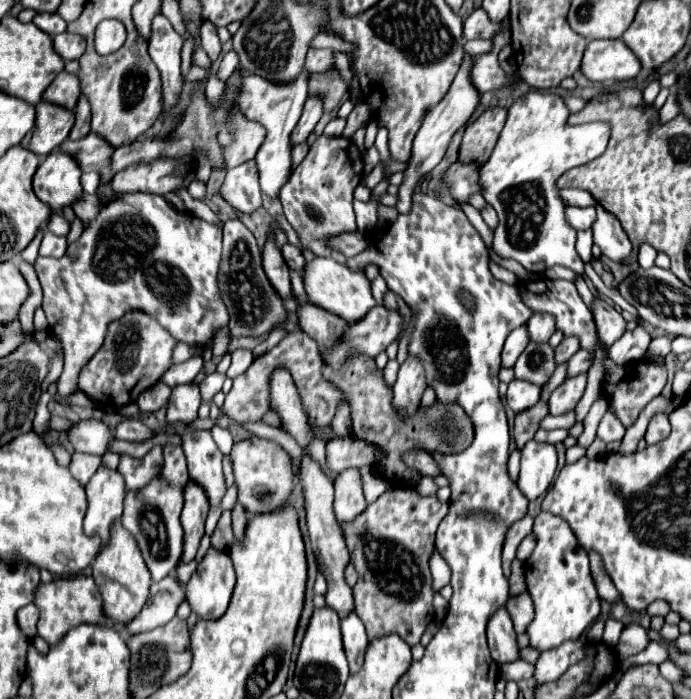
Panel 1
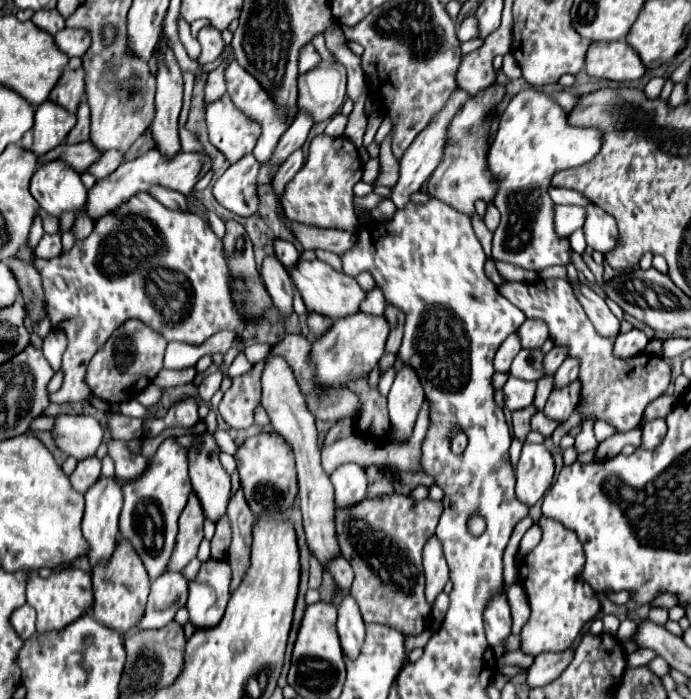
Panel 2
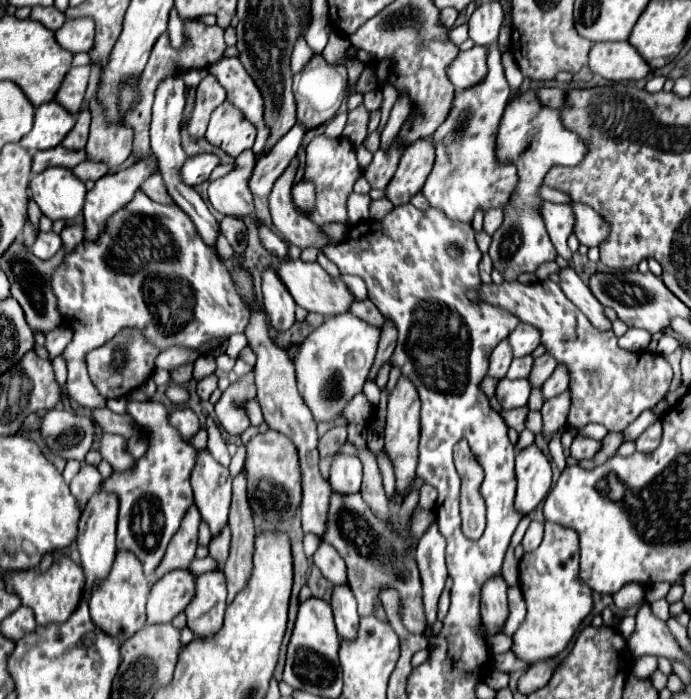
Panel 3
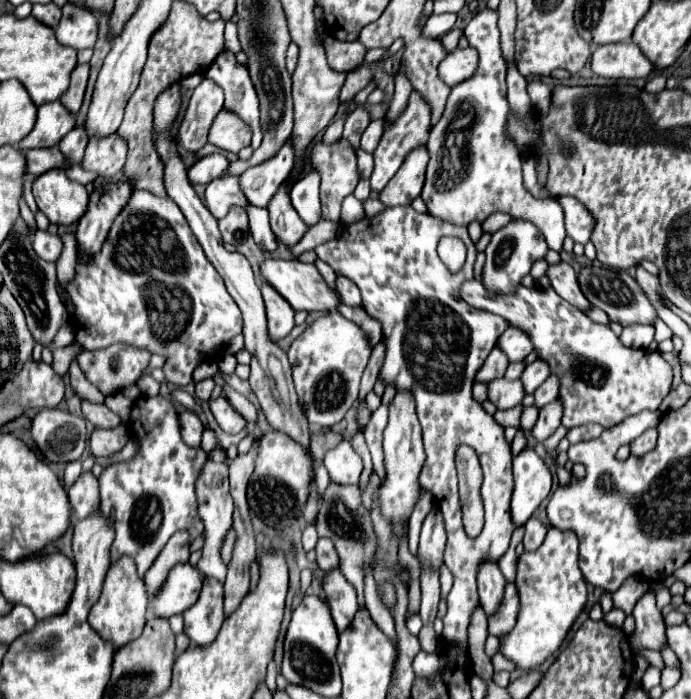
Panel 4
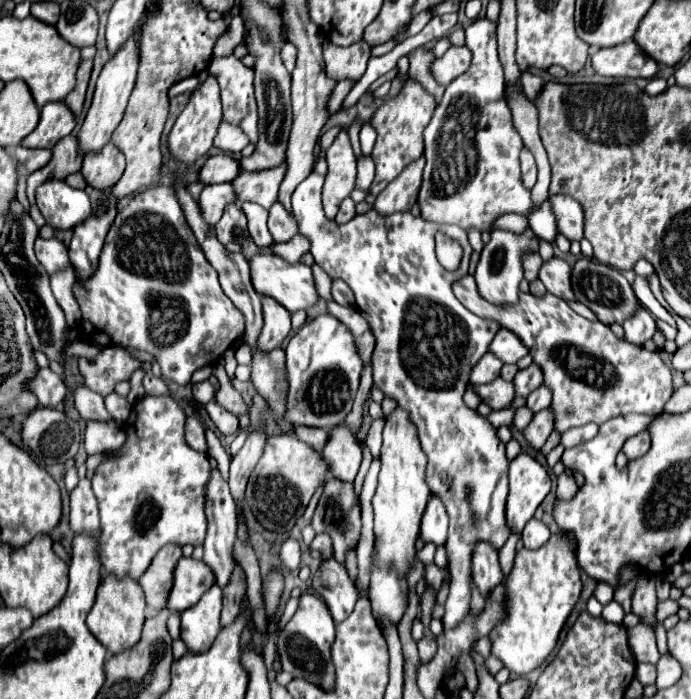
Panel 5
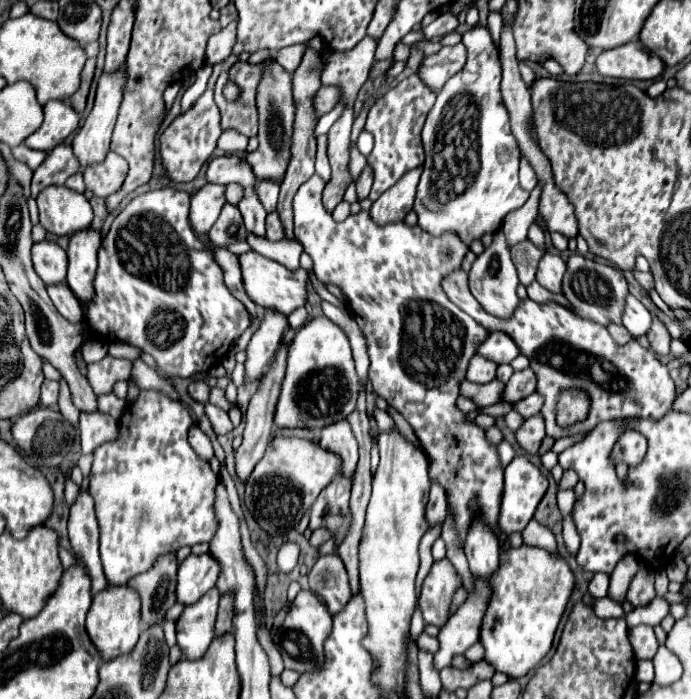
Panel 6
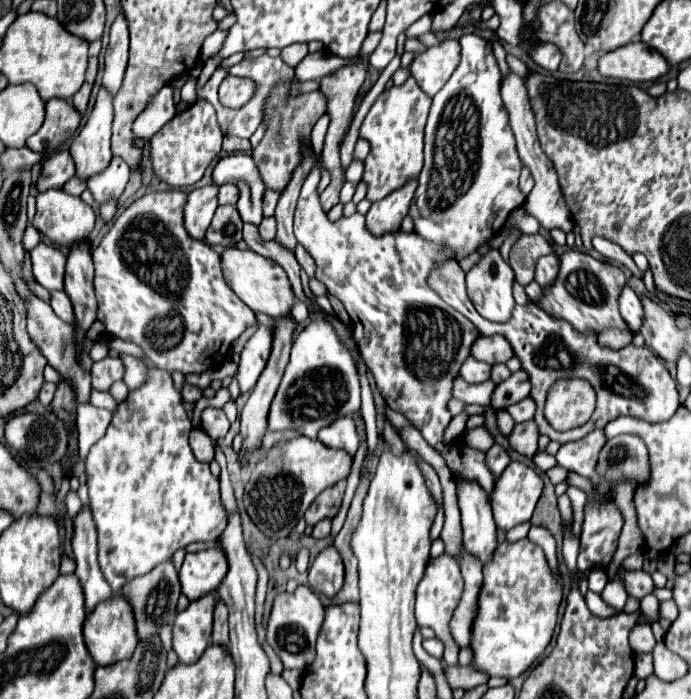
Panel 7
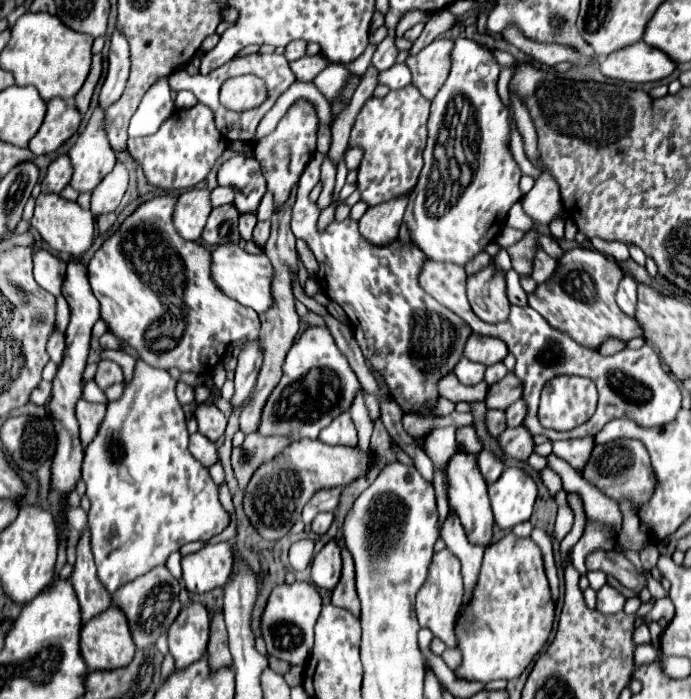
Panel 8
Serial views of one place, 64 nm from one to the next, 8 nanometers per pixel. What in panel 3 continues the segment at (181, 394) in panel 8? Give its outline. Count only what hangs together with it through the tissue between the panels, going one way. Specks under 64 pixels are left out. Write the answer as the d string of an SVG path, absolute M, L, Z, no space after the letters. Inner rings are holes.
M210 374L210 376L206 376L206 378L202 378L202 380L198 382L198 396L200 396L202 400L208 400L210 394L212 394L216 388L218 388L218 376L216 376L216 374Z

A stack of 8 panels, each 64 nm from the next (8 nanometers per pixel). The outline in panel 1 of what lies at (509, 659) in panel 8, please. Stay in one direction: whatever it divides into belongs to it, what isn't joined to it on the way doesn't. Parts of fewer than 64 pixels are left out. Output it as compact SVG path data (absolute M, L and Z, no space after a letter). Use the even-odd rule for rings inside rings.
M540 512L534 518L534 536L536 548L526 560L526 566L530 566L526 572L526 584L534 600L536 618L526 632L530 636L530 646L538 650L552 650L564 640L580 638L586 628L596 622L600 614L600 596L590 576L588 554L562 518Z

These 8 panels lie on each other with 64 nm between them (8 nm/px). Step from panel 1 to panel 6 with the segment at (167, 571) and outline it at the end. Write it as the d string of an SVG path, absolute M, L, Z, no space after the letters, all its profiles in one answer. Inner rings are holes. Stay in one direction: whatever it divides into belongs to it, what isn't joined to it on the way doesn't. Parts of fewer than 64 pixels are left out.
M142 390L138 400L126 408L120 420L118 440L102 444L94 452L90 494L96 502L96 516L100 524L100 558L110 584L126 584L130 578L150 570L158 556L176 552L182 546L210 542L214 536L214 488L218 484L218 476L188 444L186 436L190 426L192 418L178 400L172 400L156 390Z

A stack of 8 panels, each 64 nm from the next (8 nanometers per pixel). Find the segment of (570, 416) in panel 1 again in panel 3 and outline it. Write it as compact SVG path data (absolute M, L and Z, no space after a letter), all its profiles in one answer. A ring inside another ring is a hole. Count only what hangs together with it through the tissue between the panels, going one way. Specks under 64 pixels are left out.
M532 410L528 414L528 418L526 418L526 428L532 430L534 434L542 434L542 414L536 412L536 410Z

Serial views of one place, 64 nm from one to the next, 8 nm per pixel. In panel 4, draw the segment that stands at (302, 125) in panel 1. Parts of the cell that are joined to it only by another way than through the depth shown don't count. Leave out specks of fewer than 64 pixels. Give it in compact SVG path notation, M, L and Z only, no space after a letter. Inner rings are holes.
M290 136L286 144L276 152L276 158L266 160L262 166L260 164L252 166L240 176L240 184L244 188L246 198L254 206L266 208L270 196L274 196L276 188L292 172L292 168L294 168L294 146Z

